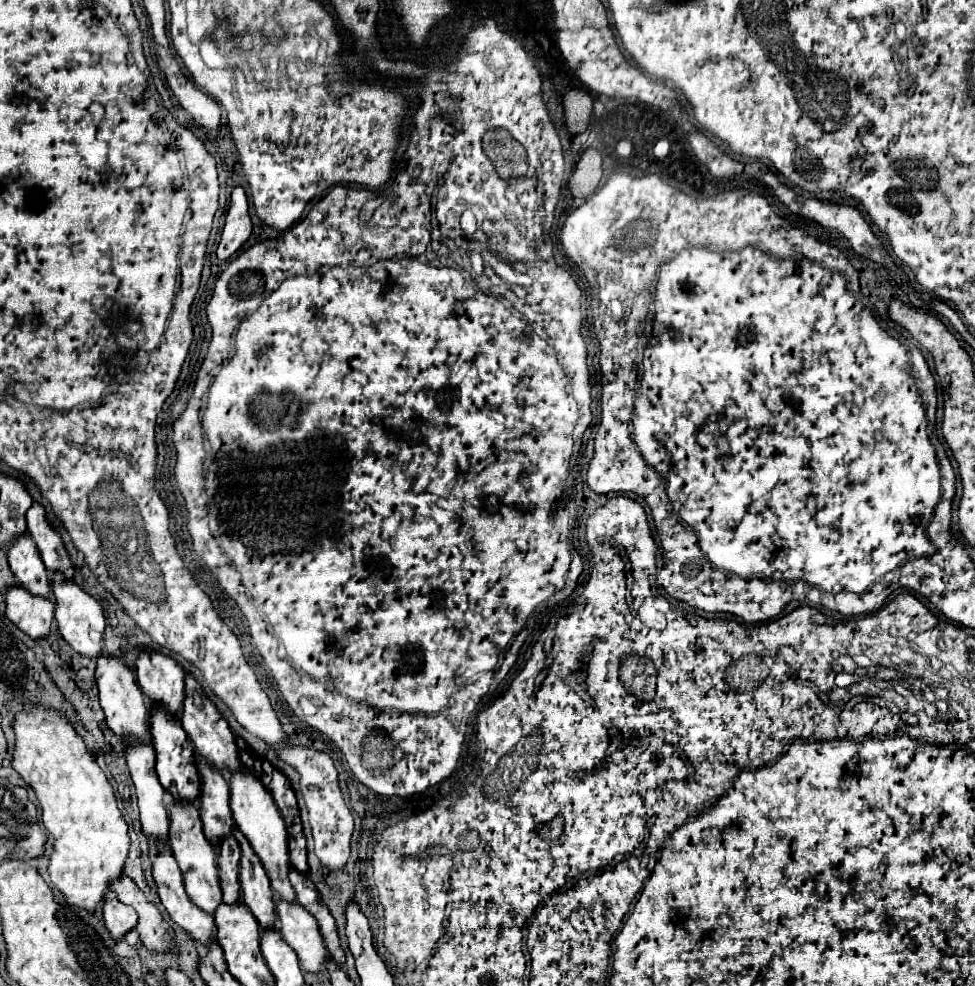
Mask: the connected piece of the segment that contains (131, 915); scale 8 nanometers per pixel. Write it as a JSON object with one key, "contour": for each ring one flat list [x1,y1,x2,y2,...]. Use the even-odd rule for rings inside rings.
{"contour":[[111,891,105,895,101,909,103,909,105,925,111,931,111,937,115,937,115,939,121,939,129,929,133,929,137,925,135,911,129,905,115,899,115,895,111,895]]}

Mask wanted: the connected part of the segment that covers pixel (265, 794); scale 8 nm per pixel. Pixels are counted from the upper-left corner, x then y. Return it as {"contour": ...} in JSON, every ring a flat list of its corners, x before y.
{"contour":[[231,771,229,773,229,789,231,789,231,811,237,827,243,831,243,835,249,839,251,847,255,849,255,855,259,855,269,879,271,887,277,899,293,901,295,891,289,883,287,871,289,871,289,859,287,859,287,829,283,827,283,817,279,815,279,809,275,807,273,795,267,791,267,787,249,771]]}

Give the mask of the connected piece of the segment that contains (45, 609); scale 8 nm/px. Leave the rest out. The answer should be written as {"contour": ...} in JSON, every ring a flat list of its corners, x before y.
{"contour":[[9,587,5,593,7,619,29,637,45,637,53,629,55,605,51,599,29,593,23,587]]}

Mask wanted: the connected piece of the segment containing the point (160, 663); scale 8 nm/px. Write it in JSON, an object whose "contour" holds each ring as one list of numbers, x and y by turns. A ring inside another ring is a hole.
{"contour":[[143,647,137,657,137,683,151,703,161,703,169,713,177,715,183,707,185,671,169,655]]}

